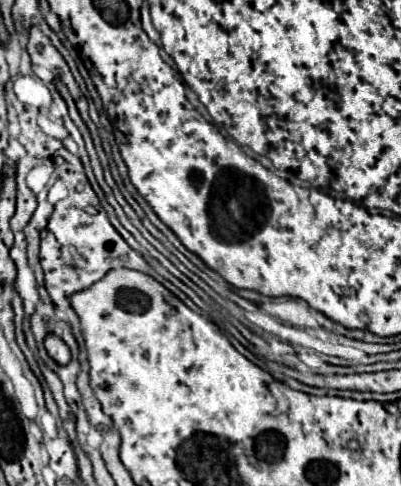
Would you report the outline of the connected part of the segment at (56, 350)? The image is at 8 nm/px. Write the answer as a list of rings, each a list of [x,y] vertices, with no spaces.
[[[49,333],[45,337],[45,349],[57,361],[57,365],[67,365],[71,361],[71,351],[69,351],[67,343],[55,333]]]

